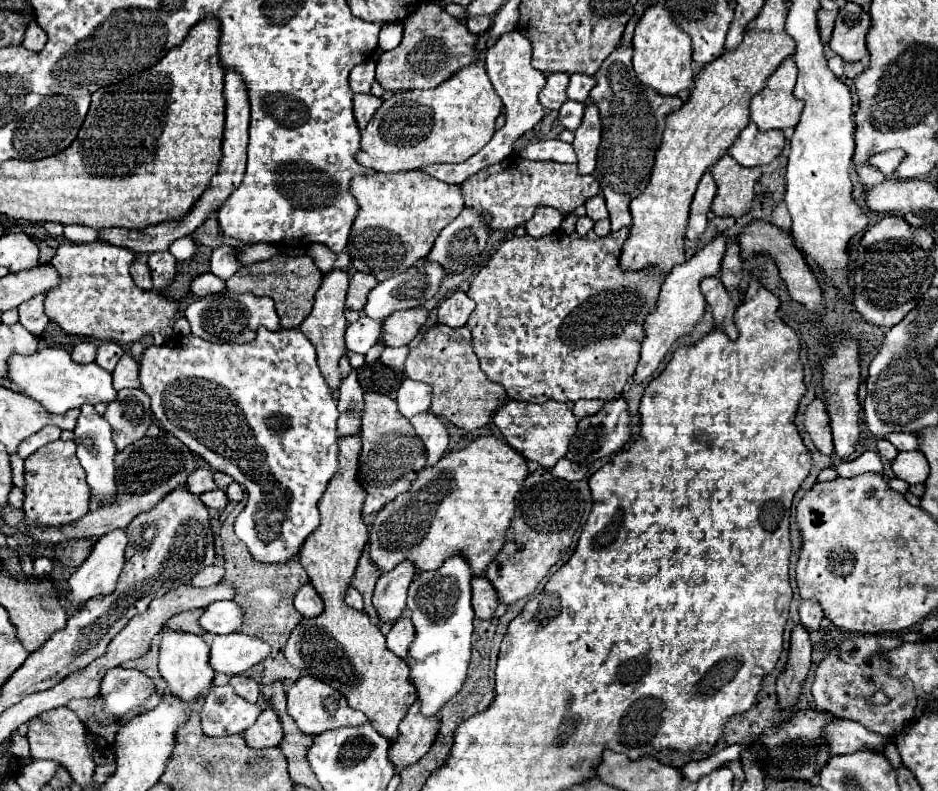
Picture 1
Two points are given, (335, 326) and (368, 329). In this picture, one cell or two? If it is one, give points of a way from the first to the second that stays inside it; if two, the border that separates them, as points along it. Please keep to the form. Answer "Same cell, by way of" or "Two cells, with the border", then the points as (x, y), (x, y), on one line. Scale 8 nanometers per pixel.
Two cells, with the border (347, 350), (345, 334), (348, 326)

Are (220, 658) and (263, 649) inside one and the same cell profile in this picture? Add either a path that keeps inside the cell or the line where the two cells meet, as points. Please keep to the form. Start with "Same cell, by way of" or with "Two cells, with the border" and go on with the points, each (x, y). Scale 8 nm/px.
Same cell, by way of (241, 646)

